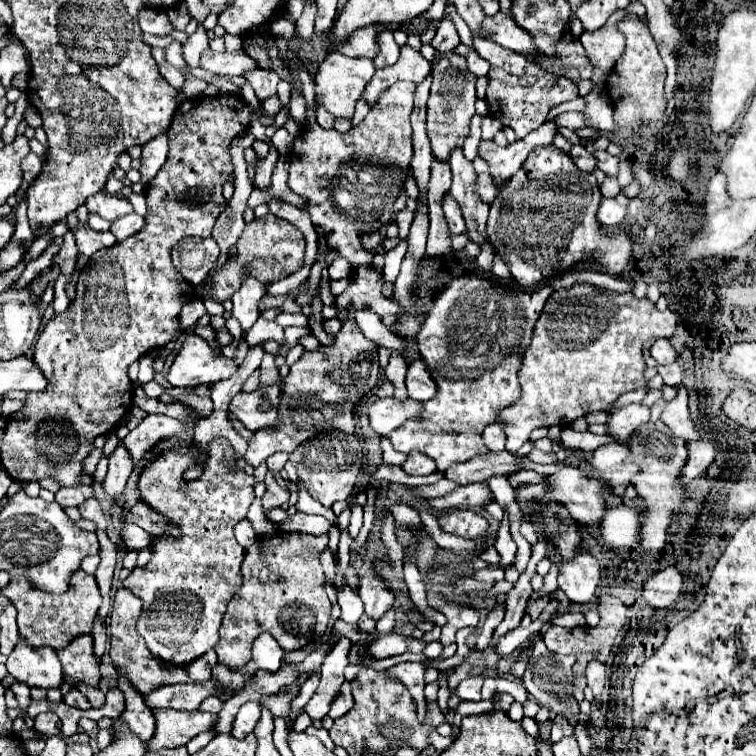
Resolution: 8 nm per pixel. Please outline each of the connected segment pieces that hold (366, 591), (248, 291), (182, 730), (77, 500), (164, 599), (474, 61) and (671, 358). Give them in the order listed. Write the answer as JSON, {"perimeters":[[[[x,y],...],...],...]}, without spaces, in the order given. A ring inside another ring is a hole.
{"perimeters":[[[[369,571],[361,575],[361,591],[359,597],[363,599],[365,605],[365,613],[369,617],[373,617],[375,621],[381,619],[381,615],[393,607],[395,601],[395,593],[391,589],[391,585],[385,581],[383,575]]],[[[247,275],[241,289],[235,293],[235,297],[231,297],[231,301],[233,301],[231,315],[241,323],[243,333],[247,333],[253,327],[253,323],[259,319],[257,303],[265,293],[267,293],[267,287],[261,281],[257,281],[255,277]]],[[[153,709],[155,717],[155,737],[147,741],[147,751],[161,747],[175,749],[187,745],[195,735],[211,731],[217,721],[217,715],[203,711],[173,711],[173,709]]],[[[77,485],[77,487],[61,487],[55,493],[55,501],[65,509],[65,507],[77,507],[81,505],[87,497],[93,495],[91,485]]],[[[215,439],[209,445],[209,459],[203,465],[201,479],[191,483],[183,481],[183,473],[197,459],[197,449],[193,445],[149,461],[139,477],[141,499],[183,529],[183,537],[179,539],[157,541],[153,545],[151,561],[145,567],[133,569],[123,581],[123,585],[143,601],[143,613],[137,625],[139,637],[143,637],[155,657],[169,665],[189,665],[195,657],[201,657],[207,649],[217,645],[225,607],[241,585],[245,549],[237,543],[233,527],[245,519],[247,509],[255,499],[253,487],[256,481],[253,475],[229,469],[235,459],[225,457],[231,453],[233,447],[229,441]],[[185,651],[187,659],[177,657]]],[[[457,45],[457,47],[453,49],[453,53],[459,53],[461,57],[465,57],[465,59],[467,59],[467,69],[469,69],[471,73],[475,73],[477,77],[487,75],[487,71],[489,71],[487,61],[481,59],[479,53],[475,53],[473,49],[469,49],[469,47],[465,47],[465,45]]],[[[657,339],[651,347],[649,347],[651,357],[659,363],[659,365],[669,365],[675,363],[675,351],[671,347],[671,343],[667,339]]]]}

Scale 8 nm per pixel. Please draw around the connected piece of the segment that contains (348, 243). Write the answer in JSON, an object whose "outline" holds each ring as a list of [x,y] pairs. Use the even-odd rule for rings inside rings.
{"outline":[[[397,81],[381,95],[379,103],[367,113],[367,119],[347,133],[319,127],[315,123],[315,111],[307,111],[309,123],[297,135],[289,153],[289,187],[293,191],[307,191],[307,207],[313,223],[325,223],[327,247],[335,249],[339,257],[349,259],[353,267],[373,261],[373,255],[361,247],[359,235],[377,231],[393,219],[393,203],[409,175],[413,157],[409,123],[413,93],[415,83]],[[355,203],[371,203],[371,213],[357,209]]]}

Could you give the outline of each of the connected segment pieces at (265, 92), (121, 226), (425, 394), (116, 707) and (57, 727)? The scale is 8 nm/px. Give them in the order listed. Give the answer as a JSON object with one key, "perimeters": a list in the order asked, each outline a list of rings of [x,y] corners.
{"perimeters":[[[[253,69],[253,73],[245,73],[243,77],[251,83],[251,87],[255,89],[255,93],[257,93],[257,97],[261,101],[265,101],[267,97],[271,97],[271,95],[277,93],[277,81],[279,81],[279,77],[277,77],[275,71]]],[[[131,213],[129,217],[119,217],[119,221],[111,223],[111,229],[109,229],[109,231],[111,231],[119,241],[123,241],[123,239],[127,239],[129,235],[137,233],[139,229],[143,229],[143,225],[145,225],[145,219],[139,217],[137,213]]],[[[411,361],[409,367],[407,367],[407,391],[409,391],[409,397],[411,399],[417,399],[417,401],[429,401],[435,393],[437,393],[437,385],[435,381],[431,379],[429,371],[425,369],[423,361]]],[[[110,689],[106,694],[106,703],[100,708],[91,708],[87,711],[79,711],[79,720],[83,717],[98,721],[103,717],[109,717],[116,719],[125,710],[125,697],[123,693],[118,689]]],[[[41,713],[35,717],[35,729],[45,735],[61,735],[61,721],[55,713]]]]}

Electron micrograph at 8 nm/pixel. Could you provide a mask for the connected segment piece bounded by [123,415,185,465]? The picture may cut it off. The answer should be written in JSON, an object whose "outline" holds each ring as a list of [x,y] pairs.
{"outline":[[[147,415],[133,431],[129,431],[129,435],[123,439],[123,445],[127,445],[133,465],[137,465],[141,459],[149,457],[157,443],[179,437],[183,431],[183,423],[179,423],[177,419],[165,415]]]}

